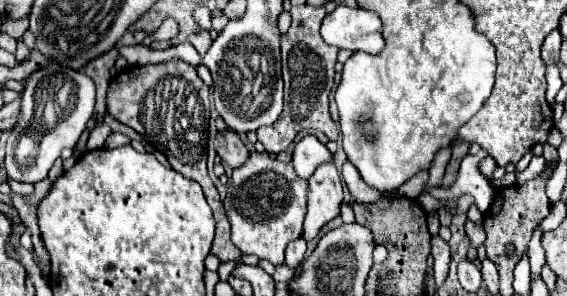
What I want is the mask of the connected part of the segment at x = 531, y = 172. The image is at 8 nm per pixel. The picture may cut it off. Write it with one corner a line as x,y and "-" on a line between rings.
532,157
530,165
522,173
516,173
516,183
522,185
522,183
534,179
542,169
544,169
544,157

